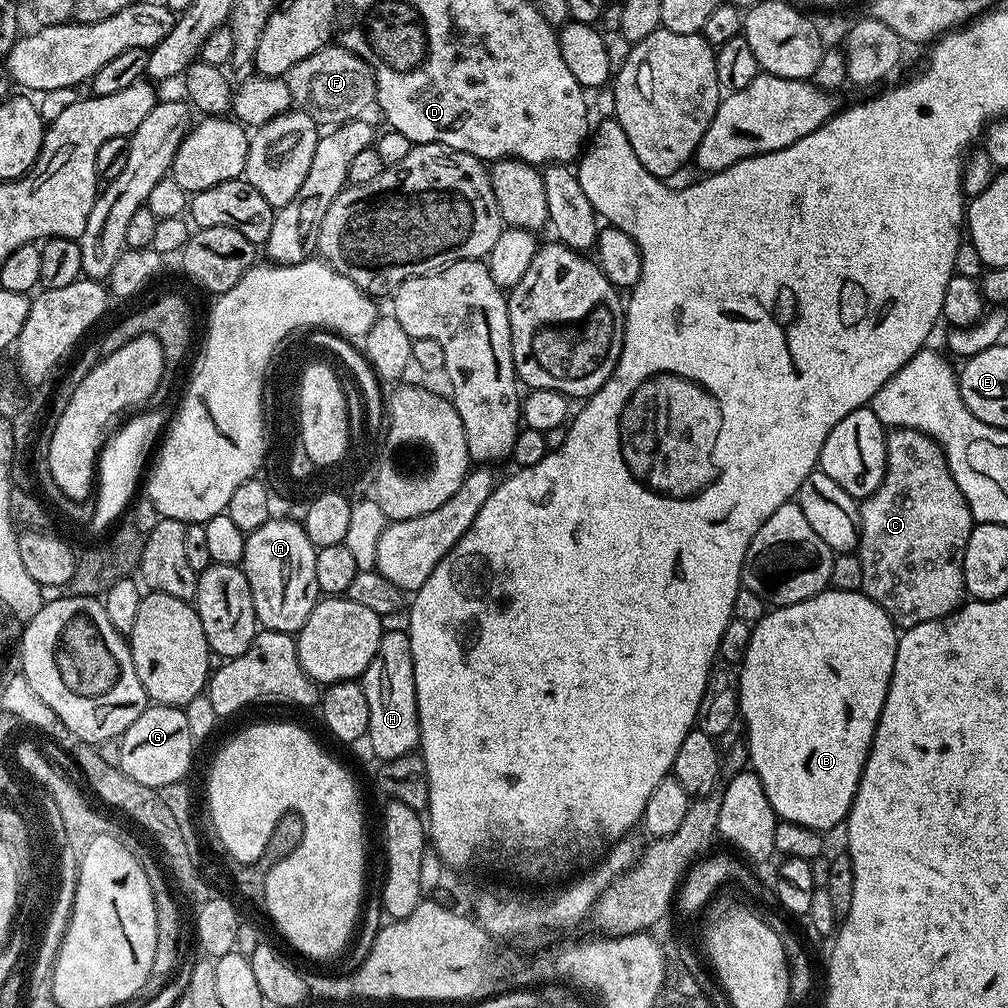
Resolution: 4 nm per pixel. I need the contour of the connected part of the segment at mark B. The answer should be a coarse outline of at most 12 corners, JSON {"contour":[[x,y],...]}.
{"contour":[[825,590],[752,625],[739,719],[780,820],[847,821],[897,625]]}

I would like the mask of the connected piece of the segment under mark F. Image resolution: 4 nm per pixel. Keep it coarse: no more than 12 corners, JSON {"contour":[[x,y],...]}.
{"contour":[[342,46],[286,77],[293,105],[320,126],[373,107],[372,67]]}

